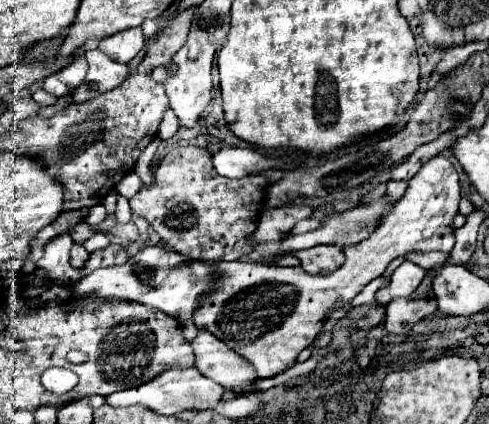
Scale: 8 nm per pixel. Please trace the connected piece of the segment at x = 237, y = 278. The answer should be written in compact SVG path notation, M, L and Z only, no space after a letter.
M443 155L431 157L409 181L405 195L381 215L377 229L351 249L343 249L345 263L327 276L311 275L298 267L245 261L211 263L221 275L217 287L201 299L193 321L211 331L225 345L253 363L257 377L275 377L297 363L297 355L313 343L327 315L351 301L371 279L399 255L410 252L449 253L453 249L451 221L459 209L459 175Z

